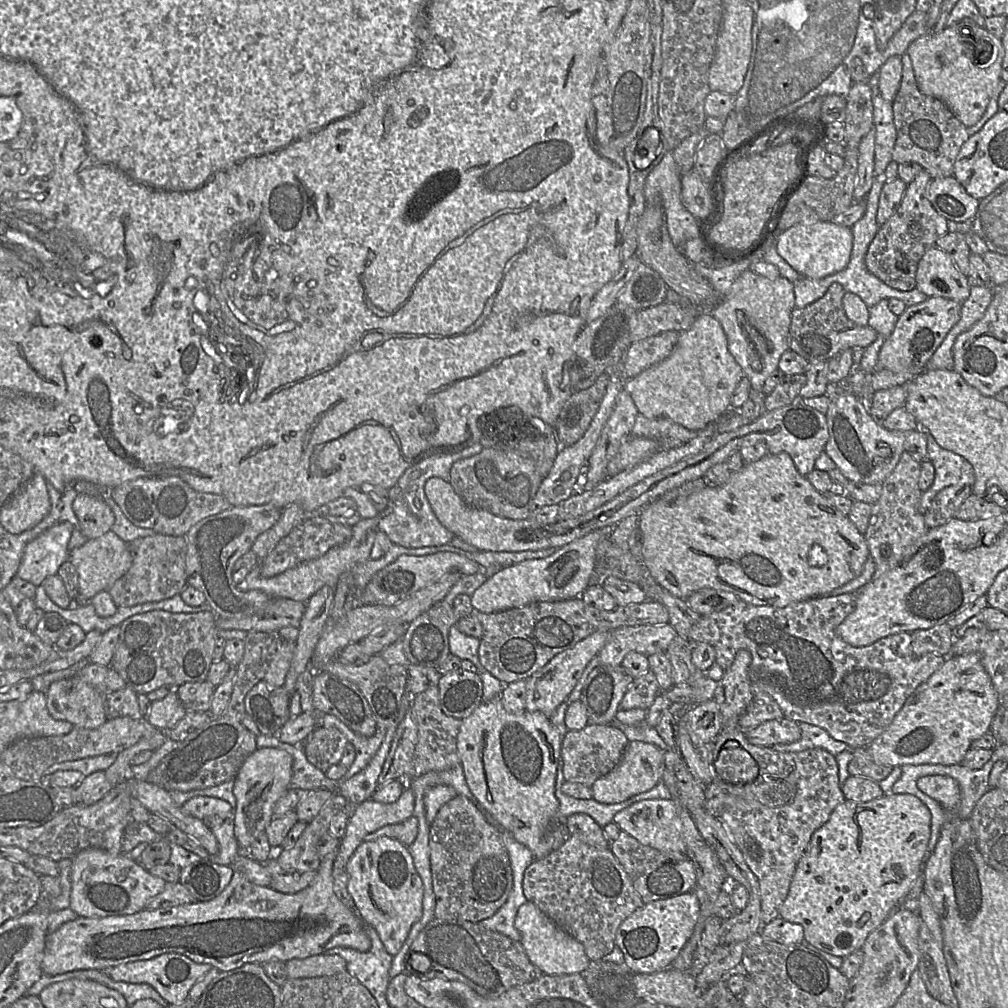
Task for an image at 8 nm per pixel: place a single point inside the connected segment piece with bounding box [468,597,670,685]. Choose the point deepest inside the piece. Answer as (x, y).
(515, 643)

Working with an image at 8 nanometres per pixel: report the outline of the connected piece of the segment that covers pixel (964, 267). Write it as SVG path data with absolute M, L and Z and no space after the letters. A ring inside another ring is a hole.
M949 231L936 241L935 247L950 255L957 269L968 276L971 286L994 286L988 265L982 256L971 253L964 234Z

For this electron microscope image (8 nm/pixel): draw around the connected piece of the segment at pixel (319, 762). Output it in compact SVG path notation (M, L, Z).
M317 726L302 743L302 748L307 760L317 769L325 772L332 765L339 764L348 744L347 738L337 729Z

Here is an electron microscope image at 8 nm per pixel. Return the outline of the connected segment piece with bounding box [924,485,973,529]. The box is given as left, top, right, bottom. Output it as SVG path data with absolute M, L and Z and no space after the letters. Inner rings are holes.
M952 485L939 491L924 514L926 528L936 528L954 518L957 509L972 494L972 486L968 485Z

